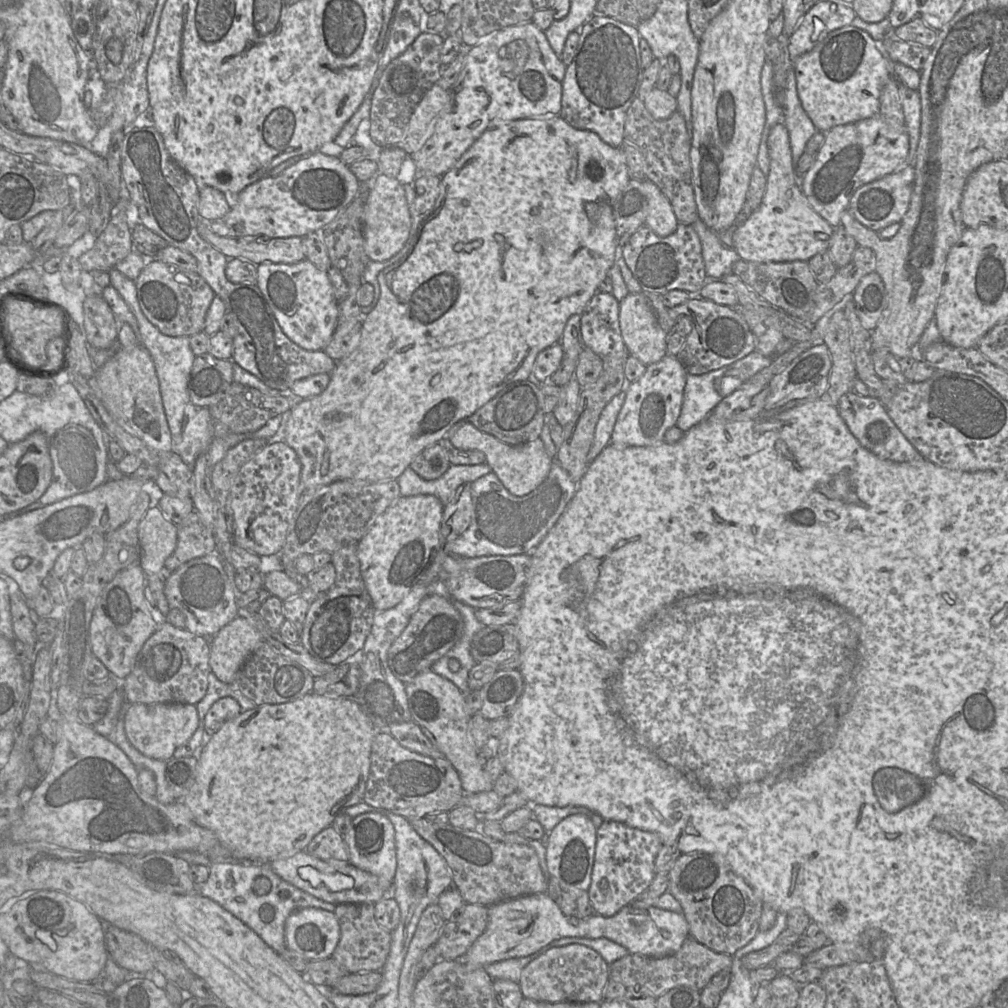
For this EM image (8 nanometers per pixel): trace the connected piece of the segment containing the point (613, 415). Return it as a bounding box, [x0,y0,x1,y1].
[589,390,626,461]

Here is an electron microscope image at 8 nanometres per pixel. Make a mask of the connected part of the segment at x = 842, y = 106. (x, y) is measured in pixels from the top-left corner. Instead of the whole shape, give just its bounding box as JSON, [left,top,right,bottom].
[793,26,893,132]

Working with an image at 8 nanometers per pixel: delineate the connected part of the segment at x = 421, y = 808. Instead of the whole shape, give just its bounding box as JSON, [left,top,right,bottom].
[362,730,464,819]

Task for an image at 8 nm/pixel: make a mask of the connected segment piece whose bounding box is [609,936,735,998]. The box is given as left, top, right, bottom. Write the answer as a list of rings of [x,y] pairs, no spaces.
[[[689,936],[676,953],[668,956],[649,958],[627,954],[609,964],[609,979],[622,983],[629,993],[639,992],[658,998],[681,986],[702,990],[708,986],[713,976],[725,969],[732,969],[734,960],[734,956],[715,952]]]

